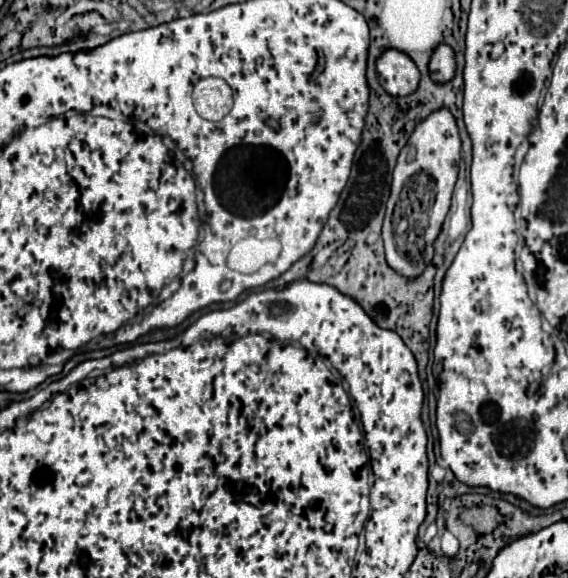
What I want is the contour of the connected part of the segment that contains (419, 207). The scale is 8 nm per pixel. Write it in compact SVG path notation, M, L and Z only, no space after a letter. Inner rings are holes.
M446 107L432 111L426 119L422 119L400 151L392 175L394 179L382 227L386 261L396 273L412 279L418 277L430 263L434 253L432 243L438 237L442 221L450 207L452 189L458 177L460 153L462 141L458 135L458 125L454 115Z

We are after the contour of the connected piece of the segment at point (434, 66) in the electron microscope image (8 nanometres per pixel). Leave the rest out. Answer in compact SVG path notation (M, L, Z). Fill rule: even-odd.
M440 43L432 57L430 57L430 65L428 65L432 79L434 81L450 81L454 77L456 71L456 63L454 63L454 49L446 43Z

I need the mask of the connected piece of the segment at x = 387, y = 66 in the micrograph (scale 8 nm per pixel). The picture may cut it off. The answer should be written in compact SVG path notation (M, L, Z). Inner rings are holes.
M392 47L384 49L384 53L376 59L376 71L380 85L392 97L416 91L416 85L420 81L420 71L414 65L414 61L406 53Z

